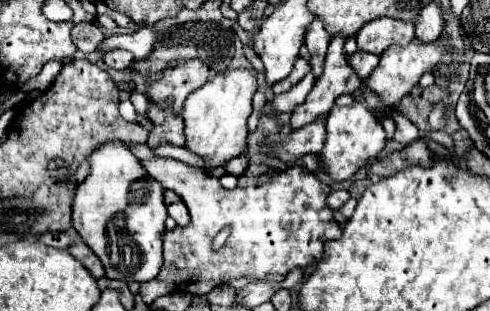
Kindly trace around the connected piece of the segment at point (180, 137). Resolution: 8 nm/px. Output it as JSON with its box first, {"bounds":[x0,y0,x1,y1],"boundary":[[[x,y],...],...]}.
{"bounds":[146,100,184,148],"boundary":[[[166,100],[162,106],[150,102],[146,116],[152,122],[148,146],[156,148],[160,140],[166,140],[174,146],[184,146],[184,122],[178,114],[170,114],[168,108],[172,106],[172,100]]]}

